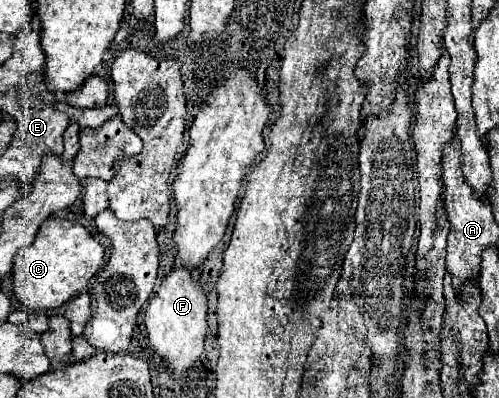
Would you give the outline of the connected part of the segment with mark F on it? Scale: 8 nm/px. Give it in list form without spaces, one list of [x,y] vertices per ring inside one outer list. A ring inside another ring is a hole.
[[[173,268],[163,280],[157,296],[151,298],[145,310],[145,326],[151,348],[167,362],[173,378],[181,378],[203,352],[203,340],[207,332],[207,296],[199,282],[193,280],[189,270]]]

